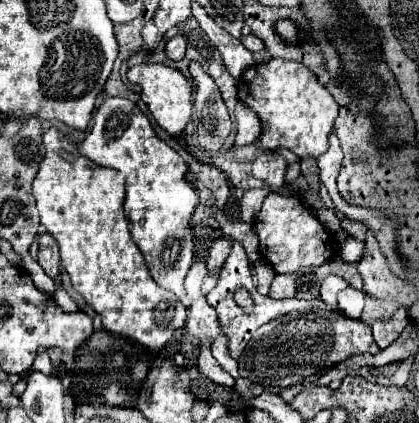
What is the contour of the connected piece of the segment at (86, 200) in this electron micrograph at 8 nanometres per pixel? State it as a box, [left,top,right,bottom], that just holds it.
[33,128,187,350]

